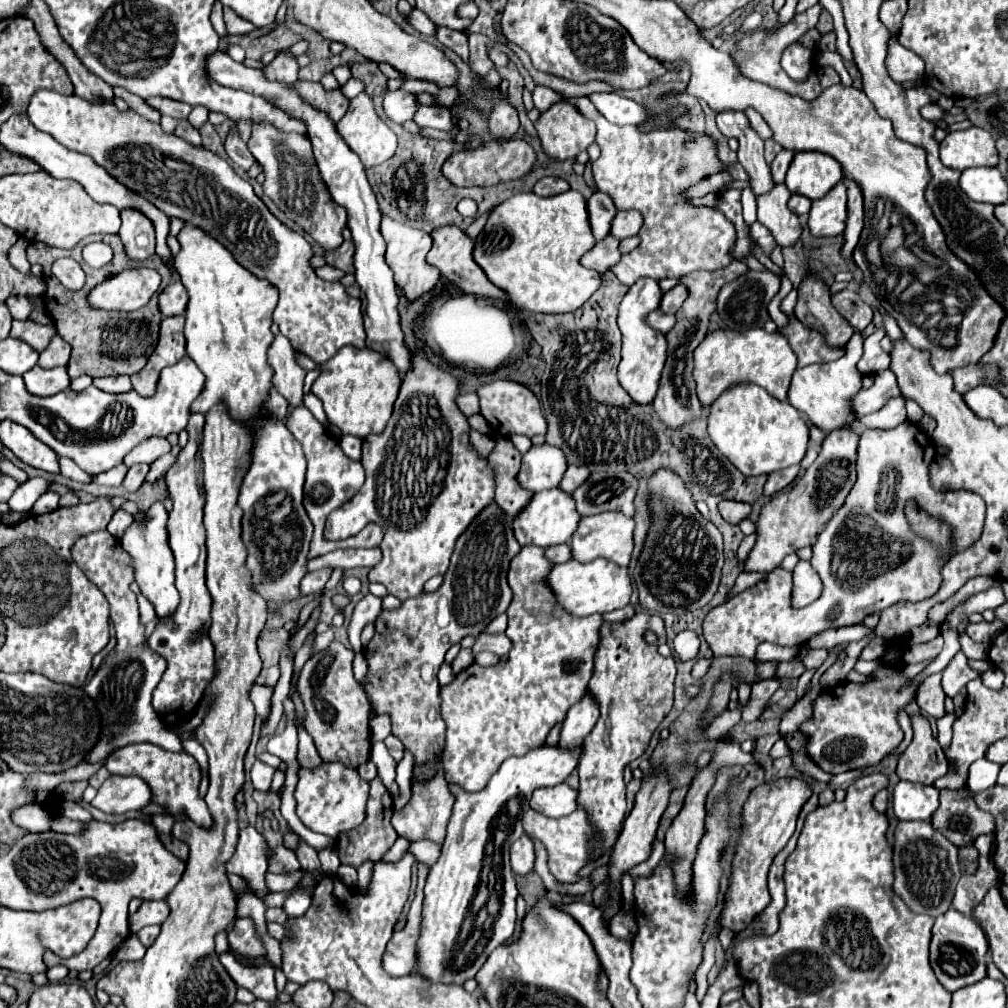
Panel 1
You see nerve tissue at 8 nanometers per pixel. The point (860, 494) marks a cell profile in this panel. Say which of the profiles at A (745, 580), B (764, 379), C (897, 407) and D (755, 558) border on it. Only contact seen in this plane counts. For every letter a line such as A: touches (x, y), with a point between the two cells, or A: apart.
A: touches (748, 587)
B: apart
C: touches (885, 428)
D: touches (848, 491)

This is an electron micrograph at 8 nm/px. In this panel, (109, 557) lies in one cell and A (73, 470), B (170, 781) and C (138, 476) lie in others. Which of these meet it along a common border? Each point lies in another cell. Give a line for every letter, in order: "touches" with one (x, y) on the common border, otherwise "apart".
A: apart
B: touches (141, 742)
C: apart

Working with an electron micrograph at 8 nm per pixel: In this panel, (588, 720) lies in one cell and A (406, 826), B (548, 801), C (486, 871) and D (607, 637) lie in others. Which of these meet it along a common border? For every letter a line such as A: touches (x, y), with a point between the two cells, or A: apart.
A: apart
B: apart
C: touches (567, 750)
D: touches (596, 721)

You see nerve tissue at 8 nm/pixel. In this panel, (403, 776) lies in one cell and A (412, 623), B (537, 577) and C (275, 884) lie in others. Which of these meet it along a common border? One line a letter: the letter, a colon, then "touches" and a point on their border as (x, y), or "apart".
A: touches (413, 758)
B: apart
C: apart

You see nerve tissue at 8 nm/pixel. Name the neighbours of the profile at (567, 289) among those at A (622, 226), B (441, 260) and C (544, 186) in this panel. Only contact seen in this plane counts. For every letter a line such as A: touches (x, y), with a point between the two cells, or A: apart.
A: apart
B: touches (484, 271)
C: touches (549, 196)

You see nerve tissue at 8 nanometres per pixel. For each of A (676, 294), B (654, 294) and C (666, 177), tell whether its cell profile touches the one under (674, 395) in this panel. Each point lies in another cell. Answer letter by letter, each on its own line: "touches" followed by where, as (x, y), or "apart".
A: touches (686, 297)
B: touches (662, 369)
C: touches (706, 270)

